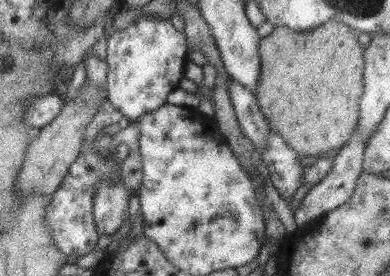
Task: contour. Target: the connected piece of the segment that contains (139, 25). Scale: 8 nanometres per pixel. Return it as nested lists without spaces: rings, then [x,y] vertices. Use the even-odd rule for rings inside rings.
[[[141,16],[133,24],[123,30],[114,31],[106,42],[105,58],[107,75],[105,75],[107,100],[124,118],[133,121],[145,113],[151,112],[165,104],[166,96],[176,88],[179,80],[184,77],[186,65],[189,63],[186,39],[183,32],[175,30],[169,19],[163,20],[152,16]]]

